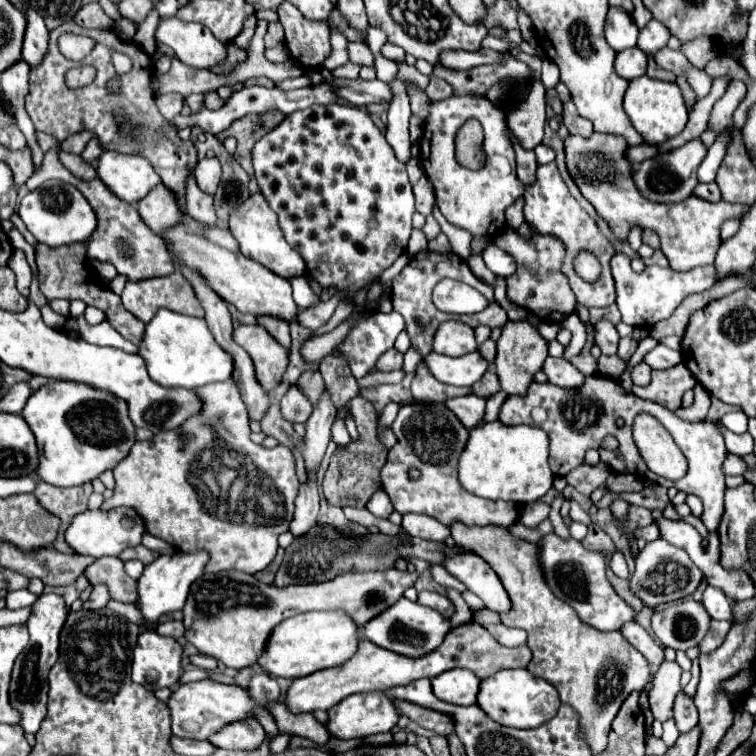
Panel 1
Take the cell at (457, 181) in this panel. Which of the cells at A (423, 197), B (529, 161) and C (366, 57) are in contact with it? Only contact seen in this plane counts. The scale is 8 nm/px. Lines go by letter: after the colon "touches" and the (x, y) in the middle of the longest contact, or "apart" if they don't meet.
A: touches (432, 187)
B: touches (515, 158)
C: apart

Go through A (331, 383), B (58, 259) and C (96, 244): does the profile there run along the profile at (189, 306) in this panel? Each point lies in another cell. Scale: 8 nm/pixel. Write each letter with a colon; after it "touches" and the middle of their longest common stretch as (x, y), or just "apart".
A: apart
B: touches (130, 312)
C: touches (153, 277)

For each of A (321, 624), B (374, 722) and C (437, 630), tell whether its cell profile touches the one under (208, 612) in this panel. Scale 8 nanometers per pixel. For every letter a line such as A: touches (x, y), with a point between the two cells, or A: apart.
A: touches (304, 612)
B: apart
C: touches (381, 611)

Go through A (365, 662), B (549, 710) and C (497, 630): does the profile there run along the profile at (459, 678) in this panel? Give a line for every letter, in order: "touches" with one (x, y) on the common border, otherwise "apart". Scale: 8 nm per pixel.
A: touches (458, 668)
B: touches (478, 690)
C: apart

